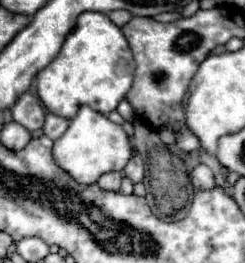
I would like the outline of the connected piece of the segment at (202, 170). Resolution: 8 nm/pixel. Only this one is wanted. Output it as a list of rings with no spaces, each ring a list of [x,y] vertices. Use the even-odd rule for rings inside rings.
[[[198,164],[192,172],[190,172],[190,182],[196,190],[210,190],[214,188],[214,174],[206,164]]]

